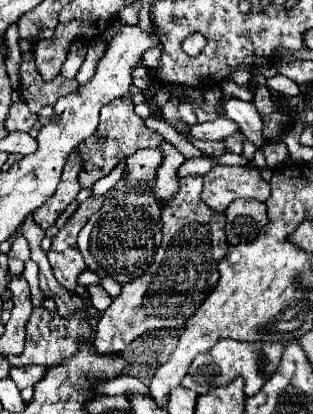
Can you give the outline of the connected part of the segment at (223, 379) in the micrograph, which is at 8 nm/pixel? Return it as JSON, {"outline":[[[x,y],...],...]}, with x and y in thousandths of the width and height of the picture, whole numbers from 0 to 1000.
{"outline":[[[703,821],[671,850],[633,860],[620,870],[620,879],[607,884],[607,899],[588,908],[581,932],[607,937],[633,952],[652,952],[652,937],[690,937],[690,932],[716,932],[735,928],[735,918],[748,918],[754,908],[780,913],[780,957],[812,957],[843,928],[850,918],[882,899],[888,879],[901,865],[901,831],[863,831],[863,826],[748,826],[748,821]]]}

